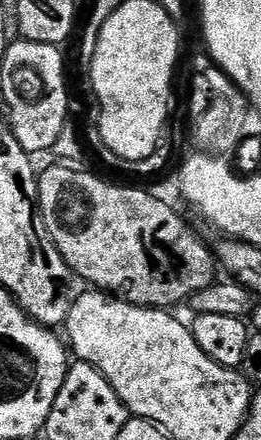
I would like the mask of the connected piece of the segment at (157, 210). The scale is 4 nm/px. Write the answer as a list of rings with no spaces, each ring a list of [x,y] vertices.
[[[61,163],[65,165],[49,165],[46,169],[40,170],[37,179],[37,200],[39,202],[39,217],[43,222],[43,228],[49,234],[49,238],[55,243],[55,247],[59,247],[59,251],[63,255],[63,259],[73,270],[81,276],[82,282],[91,284],[98,290],[120,295],[126,301],[130,301],[132,305],[146,305],[148,309],[172,310],[172,305],[188,302],[190,297],[195,296],[199,291],[203,291],[203,287],[214,284],[219,277],[219,266],[214,250],[209,249],[203,242],[197,238],[197,233],[168,205],[165,201],[160,201],[157,197],[152,197],[149,193],[144,193],[141,189],[128,189],[125,185],[112,185],[109,181],[104,181],[101,177],[96,177],[93,173],[84,173],[81,169],[72,169],[69,163]]]

